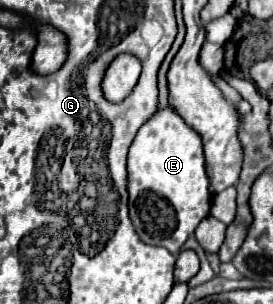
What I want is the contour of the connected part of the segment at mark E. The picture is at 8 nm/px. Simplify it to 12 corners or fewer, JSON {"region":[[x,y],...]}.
{"region":[[157,111],[127,153],[129,217],[173,255],[209,215],[201,139]]}

